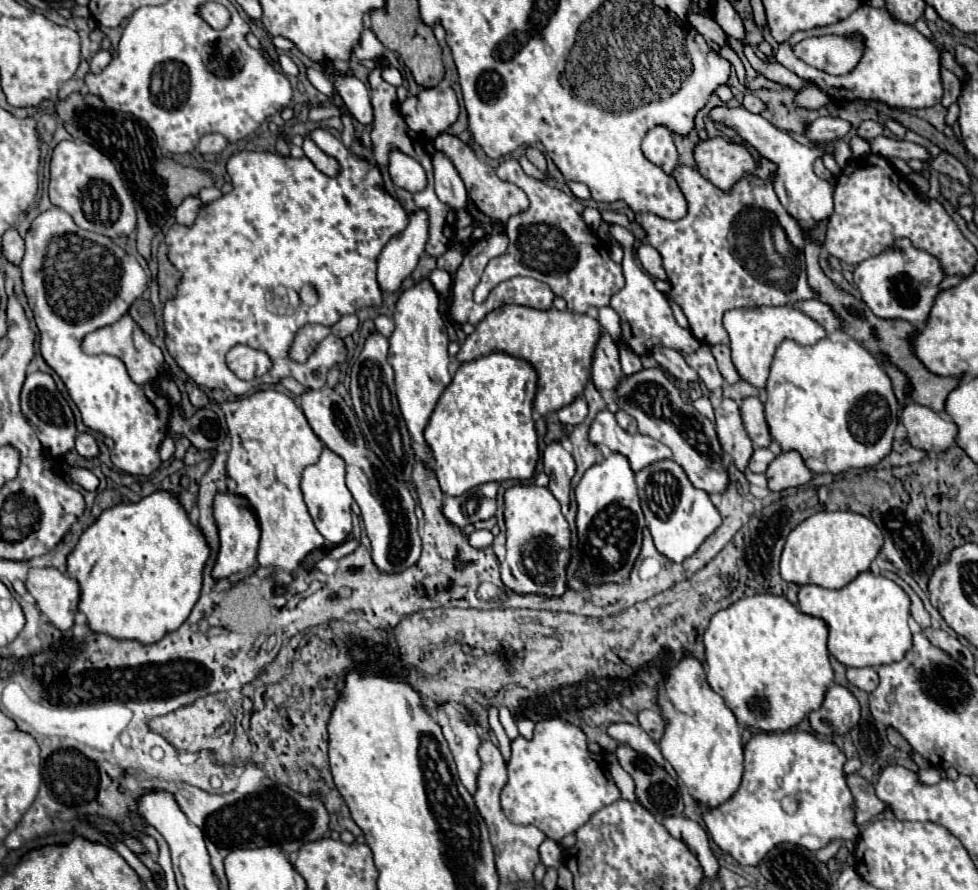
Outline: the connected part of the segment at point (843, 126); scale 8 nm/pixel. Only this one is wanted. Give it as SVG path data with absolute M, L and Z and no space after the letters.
M817 118L815 122L811 122L811 126L807 128L807 138L811 144L815 142L825 142L825 140L837 140L843 138L851 132L851 124L843 118Z

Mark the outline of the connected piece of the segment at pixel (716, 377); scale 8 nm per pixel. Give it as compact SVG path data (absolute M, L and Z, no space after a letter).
M701 344L699 350L695 350L693 354L683 354L683 356L685 356L687 364L697 370L699 378L705 382L705 386L709 390L715 390L723 384L723 376L719 374L717 362L715 362L715 358L711 354L711 348L707 344Z

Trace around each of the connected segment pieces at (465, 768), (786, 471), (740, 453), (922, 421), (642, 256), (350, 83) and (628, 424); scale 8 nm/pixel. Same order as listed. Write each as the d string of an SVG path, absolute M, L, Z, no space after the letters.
M441 704L435 710L435 720L439 722L443 736L447 738L449 750L457 762L457 770L459 770L459 778L463 782L463 786L475 794L477 790L477 774L481 768L481 760L479 760L479 746L481 746L481 738L477 736L475 726L471 724L471 720L457 710L455 704Z
M795 450L781 452L767 468L769 478L769 490L781 492L785 488L795 488L801 484L807 484L813 478L813 472L805 466L803 456Z
M723 398L715 408L715 418L717 418L717 436L723 450L733 458L739 470L745 470L755 448L743 428L739 404L735 400Z
M909 402L901 412L903 426L907 428L909 442L925 452L945 452L957 436L957 426L951 420L941 418L927 406Z
M641 244L635 248L635 254L641 262L641 266L655 278L661 278L661 280L667 280L665 276L665 270L663 270L663 264L661 264L661 258L659 258L659 252L653 248L653 246L647 246L647 244Z
M327 70L329 80L333 82L335 90L341 94L347 110L351 116L355 116L361 124L371 124L373 122L373 108L369 100L369 88L359 80L359 78L343 78L337 74L331 74Z
M617 412L615 414L615 418L617 418L617 422L619 422L619 426L623 428L623 430L627 430L629 434L635 434L637 432L637 422L635 422L635 418L631 418L631 414L627 414L627 412Z

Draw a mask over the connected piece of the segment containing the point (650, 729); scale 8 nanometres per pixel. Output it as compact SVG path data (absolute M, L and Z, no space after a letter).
M641 710L639 716L637 716L637 720L639 720L641 728L643 728L655 742L661 740L663 730L665 730L665 720L663 720L663 716L661 716L659 712L655 712L655 710Z

